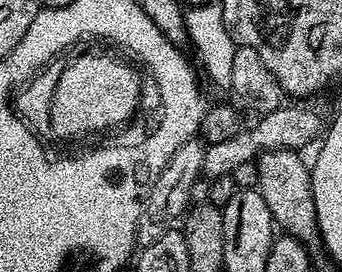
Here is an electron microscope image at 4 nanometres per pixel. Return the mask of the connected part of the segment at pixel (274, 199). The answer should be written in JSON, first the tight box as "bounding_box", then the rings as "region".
{"bounding_box":[255,151,321,248],"region":[[[263,151],[255,162],[259,169],[256,190],[261,192],[267,209],[271,209],[274,224],[284,234],[295,237],[310,248],[321,247],[321,234],[317,228],[317,214],[313,200],[313,176],[308,162],[301,160],[296,151]]]}

